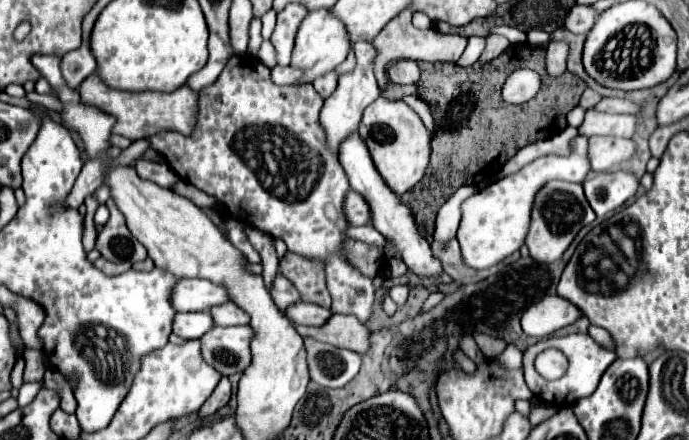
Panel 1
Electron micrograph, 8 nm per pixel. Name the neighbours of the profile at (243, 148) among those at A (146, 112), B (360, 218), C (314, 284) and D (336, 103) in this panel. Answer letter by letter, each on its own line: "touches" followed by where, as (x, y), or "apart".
A: touches (181, 132)
B: touches (343, 209)
C: touches (323, 271)
D: touches (324, 128)

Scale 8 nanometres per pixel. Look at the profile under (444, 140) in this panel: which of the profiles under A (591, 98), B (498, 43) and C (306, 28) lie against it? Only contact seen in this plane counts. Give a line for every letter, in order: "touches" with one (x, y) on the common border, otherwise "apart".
A: touches (580, 96)
B: touches (496, 57)
C: apart

